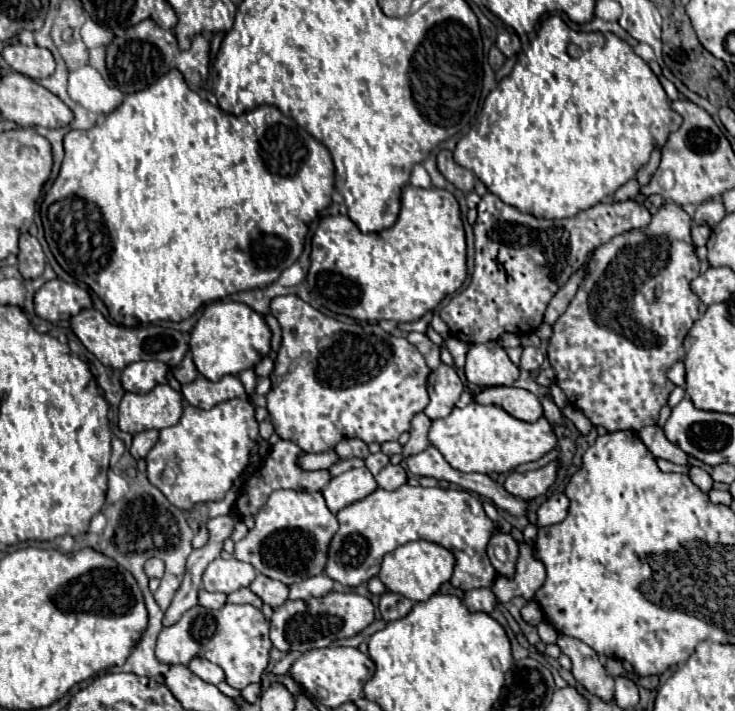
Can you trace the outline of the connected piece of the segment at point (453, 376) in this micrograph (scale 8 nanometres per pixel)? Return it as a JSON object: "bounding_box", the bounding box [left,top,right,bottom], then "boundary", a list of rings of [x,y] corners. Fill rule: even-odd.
{"bounding_box":[425,365,463,419],"boundary":[[[439,365],[439,369],[431,371],[427,387],[429,387],[431,401],[425,407],[425,415],[429,419],[447,417],[463,391],[463,383],[461,383],[459,375],[449,365]]]}

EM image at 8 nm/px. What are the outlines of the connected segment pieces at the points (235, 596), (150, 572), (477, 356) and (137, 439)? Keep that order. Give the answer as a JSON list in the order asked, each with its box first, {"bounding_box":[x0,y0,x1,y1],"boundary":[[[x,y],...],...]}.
[{"bounding_box":[227,587,263,607],"boundary":[[[241,587],[241,589],[233,591],[233,593],[229,593],[227,603],[249,603],[249,605],[255,605],[255,607],[263,605],[263,601],[251,589],[247,589],[247,587]]]},{"bounding_box":[145,559,165,579],"boundary":[[[149,559],[149,561],[145,563],[145,573],[147,573],[149,579],[151,579],[151,577],[161,579],[161,577],[163,577],[163,571],[165,571],[165,567],[163,567],[163,561],[161,561],[161,559]]]},{"bounding_box":[465,341,519,387],"boundary":[[[497,341],[483,345],[469,345],[465,361],[465,377],[479,387],[513,385],[519,377],[519,369],[509,361],[505,349]]]},{"bounding_box":[129,429,159,459],"boundary":[[[155,429],[141,431],[141,433],[133,435],[133,443],[131,443],[129,453],[131,453],[135,459],[143,459],[143,457],[149,453],[149,449],[157,443],[157,439],[159,439],[159,431],[155,431]]]}]

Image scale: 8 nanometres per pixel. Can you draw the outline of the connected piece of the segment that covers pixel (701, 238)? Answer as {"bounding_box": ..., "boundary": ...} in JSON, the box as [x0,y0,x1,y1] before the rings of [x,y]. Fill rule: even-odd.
{"bounding_box":[691,225,711,247],"boundary":[[[693,225],[693,227],[691,227],[691,237],[693,237],[695,247],[705,245],[707,239],[709,239],[709,233],[711,233],[711,229],[705,227],[705,225]]]}

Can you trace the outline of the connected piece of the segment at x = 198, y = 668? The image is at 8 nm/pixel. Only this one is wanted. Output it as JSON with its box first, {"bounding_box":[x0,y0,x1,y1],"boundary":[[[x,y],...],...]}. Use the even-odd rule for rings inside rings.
{"bounding_box":[187,657,225,685],"boundary":[[[193,657],[191,663],[187,665],[191,669],[191,673],[195,673],[199,679],[203,679],[205,683],[211,683],[211,685],[217,685],[221,681],[225,681],[225,673],[219,665],[203,659],[203,657]]]}

